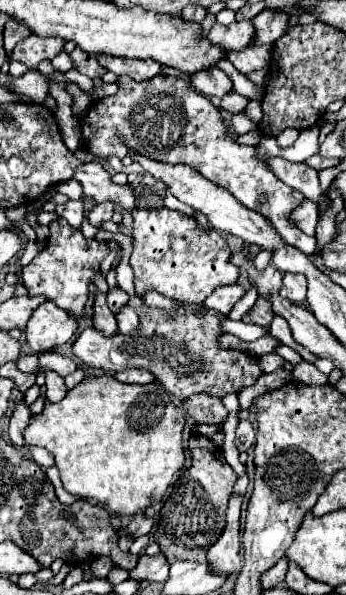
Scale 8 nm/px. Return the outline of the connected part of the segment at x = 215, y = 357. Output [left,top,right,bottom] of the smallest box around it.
[74,306,264,398]

